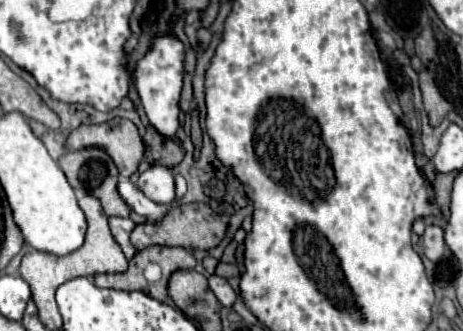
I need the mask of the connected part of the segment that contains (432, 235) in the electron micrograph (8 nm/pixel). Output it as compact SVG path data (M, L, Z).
M427 226L425 234L423 234L423 252L429 260L437 262L441 260L443 252L445 252L445 242L443 242L443 228L441 226Z

